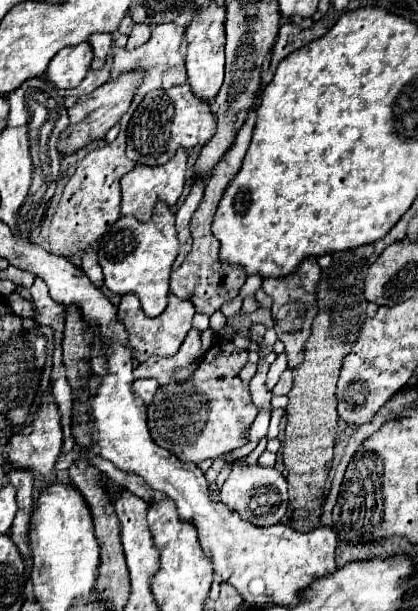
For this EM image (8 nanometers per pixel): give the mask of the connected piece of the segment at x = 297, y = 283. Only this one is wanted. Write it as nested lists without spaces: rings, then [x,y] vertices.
[[[306,257],[294,273],[286,275],[286,277],[266,277],[262,283],[262,289],[274,299],[274,305],[272,305],[274,329],[278,333],[278,339],[286,347],[290,369],[298,367],[304,359],[302,349],[312,331],[312,321],[316,315],[316,283],[318,283],[318,279],[320,279],[320,267],[316,263],[316,257]]]

